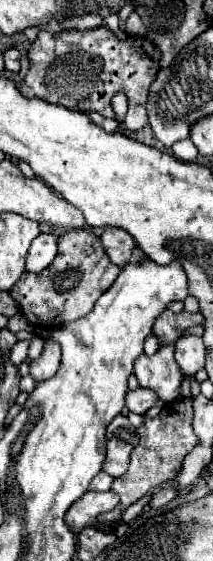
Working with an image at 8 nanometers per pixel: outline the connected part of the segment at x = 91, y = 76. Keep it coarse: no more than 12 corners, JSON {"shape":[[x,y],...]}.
{"shape":[[106,26],[40,30],[26,98],[146,122],[160,50]]}

